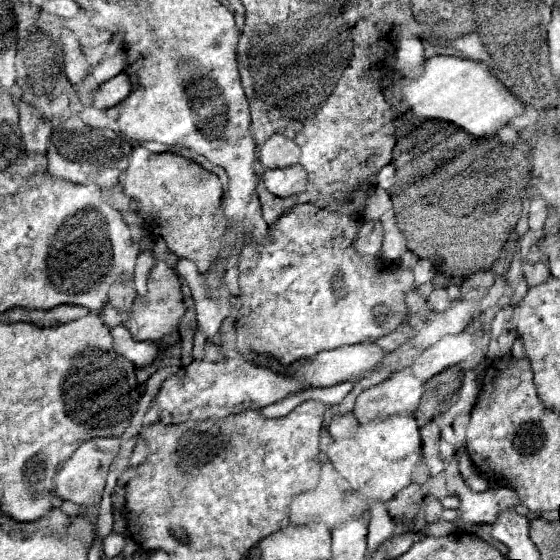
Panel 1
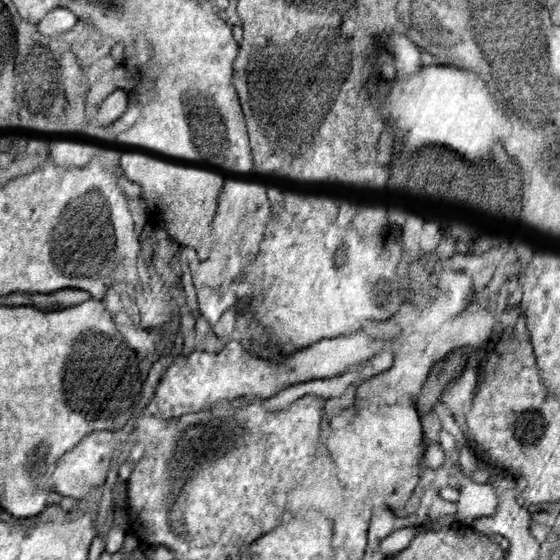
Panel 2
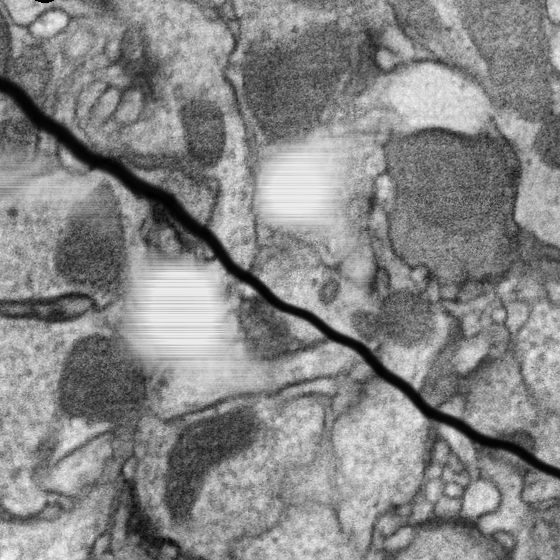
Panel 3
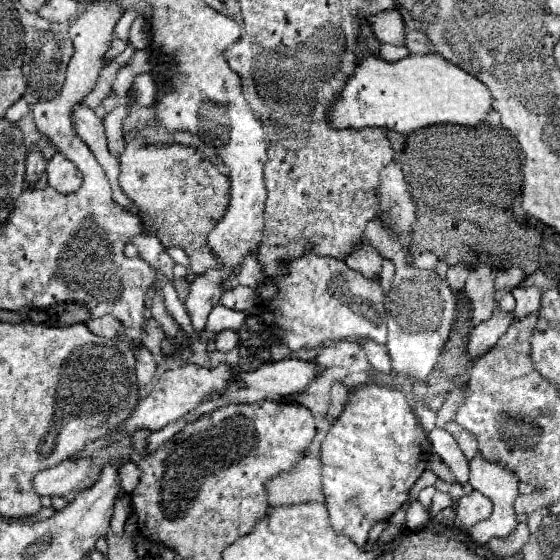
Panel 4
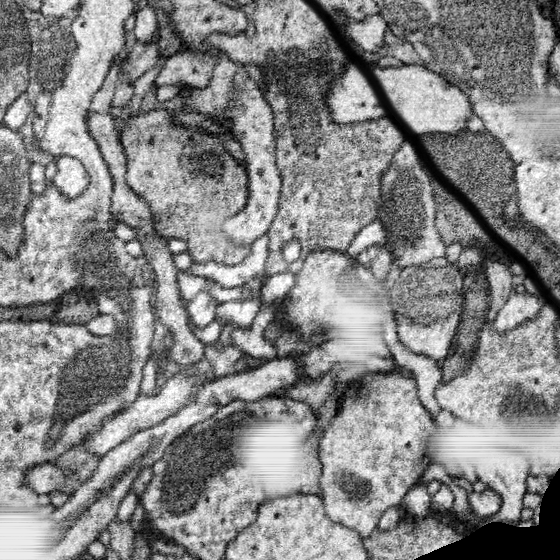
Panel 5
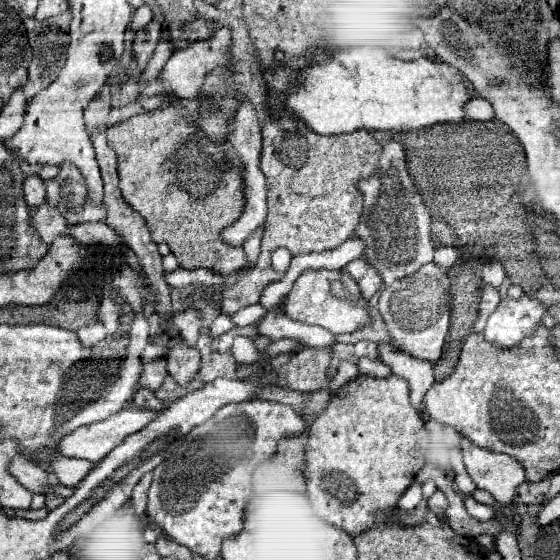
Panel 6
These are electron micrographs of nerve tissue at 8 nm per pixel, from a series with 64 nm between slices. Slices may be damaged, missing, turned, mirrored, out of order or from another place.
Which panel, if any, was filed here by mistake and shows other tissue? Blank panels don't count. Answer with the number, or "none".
none

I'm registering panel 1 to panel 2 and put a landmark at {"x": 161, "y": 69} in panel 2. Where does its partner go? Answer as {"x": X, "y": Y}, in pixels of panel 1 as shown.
{"x": 163, "y": 54}

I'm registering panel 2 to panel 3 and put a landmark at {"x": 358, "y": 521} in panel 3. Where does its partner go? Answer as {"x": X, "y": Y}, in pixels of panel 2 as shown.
{"x": 354, "y": 524}

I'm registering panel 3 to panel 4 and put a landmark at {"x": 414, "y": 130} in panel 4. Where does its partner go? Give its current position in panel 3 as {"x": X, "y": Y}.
{"x": 409, "y": 138}

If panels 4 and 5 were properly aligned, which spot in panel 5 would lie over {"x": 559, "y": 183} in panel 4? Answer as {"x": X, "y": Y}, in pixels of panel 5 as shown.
{"x": 550, "y": 190}

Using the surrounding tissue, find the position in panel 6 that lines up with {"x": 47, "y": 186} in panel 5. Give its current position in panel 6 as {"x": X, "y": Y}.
{"x": 42, "y": 190}

